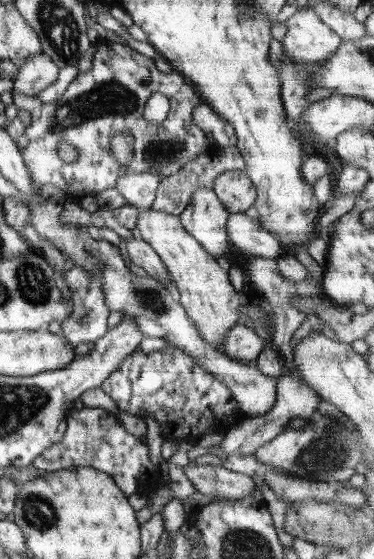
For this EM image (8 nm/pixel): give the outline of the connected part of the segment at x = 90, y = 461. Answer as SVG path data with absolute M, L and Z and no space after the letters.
M72 407L67 420L68 427L62 436L63 440L47 448L32 462L39 471L45 473L75 467L96 468L111 475L127 496L133 492L148 493L160 485L161 470L151 461L148 445L127 432L113 411L89 407L79 410Z

